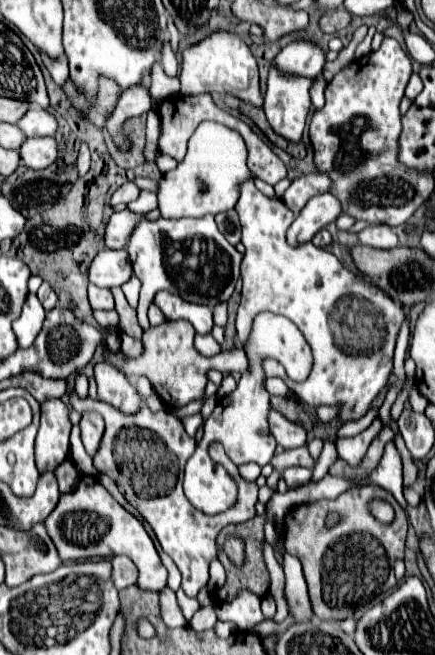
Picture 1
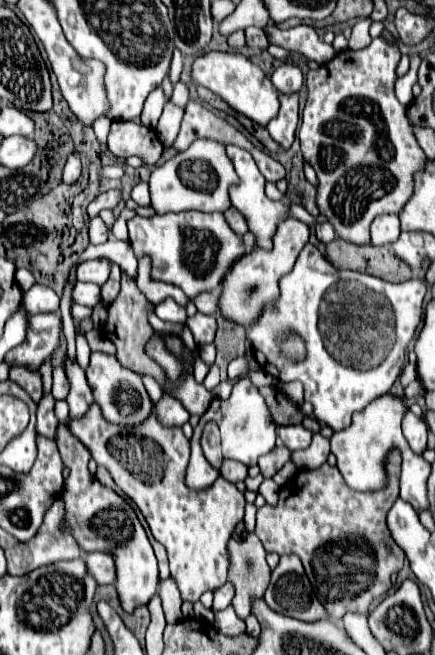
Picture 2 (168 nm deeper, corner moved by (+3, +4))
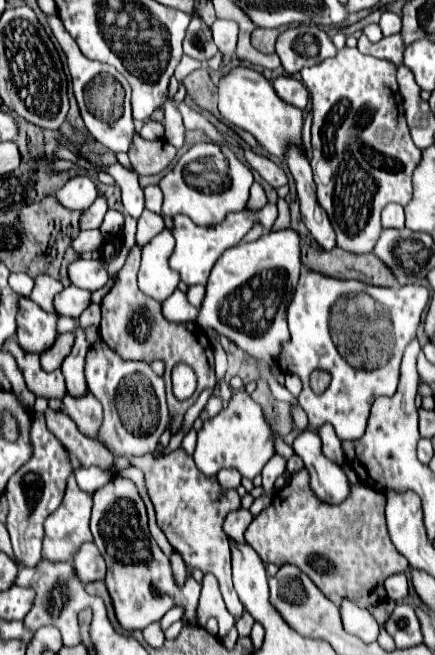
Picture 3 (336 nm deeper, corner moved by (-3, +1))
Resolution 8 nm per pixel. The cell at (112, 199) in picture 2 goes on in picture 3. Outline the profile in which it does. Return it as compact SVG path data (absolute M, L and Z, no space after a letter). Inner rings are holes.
M98 196L96 202L82 212L80 216L80 230L90 230L90 228L100 228L102 220L104 220L104 214L108 212L108 204L106 204L106 198Z

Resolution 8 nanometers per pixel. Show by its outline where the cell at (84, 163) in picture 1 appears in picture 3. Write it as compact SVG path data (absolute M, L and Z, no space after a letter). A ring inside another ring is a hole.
M74 176L56 192L56 200L68 210L86 210L96 198L98 190L88 176Z

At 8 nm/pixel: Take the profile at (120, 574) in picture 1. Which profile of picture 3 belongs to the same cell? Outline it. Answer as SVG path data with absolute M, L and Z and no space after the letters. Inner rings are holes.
M92 542L80 546L80 550L72 556L72 566L74 566L76 576L84 584L94 582L94 580L104 580L104 574L106 574L104 558L102 558L102 554L96 550L96 546Z

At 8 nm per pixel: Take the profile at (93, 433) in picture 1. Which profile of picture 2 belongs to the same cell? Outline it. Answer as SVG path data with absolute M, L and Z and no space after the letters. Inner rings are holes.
M66 359L66 367L64 369L66 369L68 381L70 381L70 393L66 397L66 401L70 405L70 419L82 419L86 415L86 411L94 403L92 391L88 387L86 375L78 367L78 363L72 363L70 359Z

